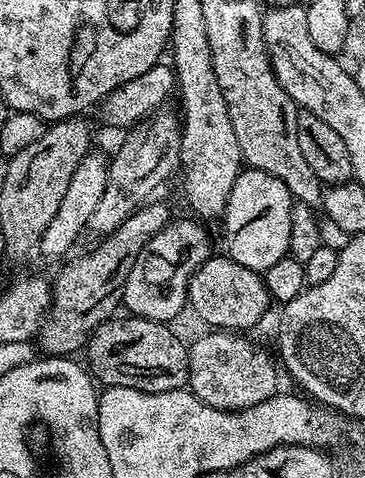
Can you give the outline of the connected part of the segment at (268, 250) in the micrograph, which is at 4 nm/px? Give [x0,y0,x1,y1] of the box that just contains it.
[222,167,293,273]

